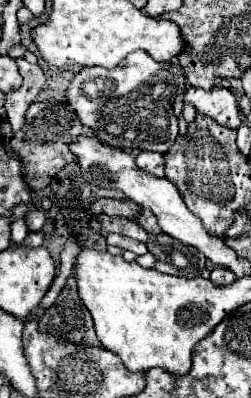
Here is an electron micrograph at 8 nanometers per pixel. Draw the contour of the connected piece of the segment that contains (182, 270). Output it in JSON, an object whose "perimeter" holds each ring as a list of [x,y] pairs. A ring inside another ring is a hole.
{"perimeter":[[[168,234],[150,236],[148,250],[158,258],[156,270],[172,276],[186,276],[186,278],[200,276],[206,266],[206,258],[200,252],[196,252],[196,248],[190,248],[170,238]]]}

